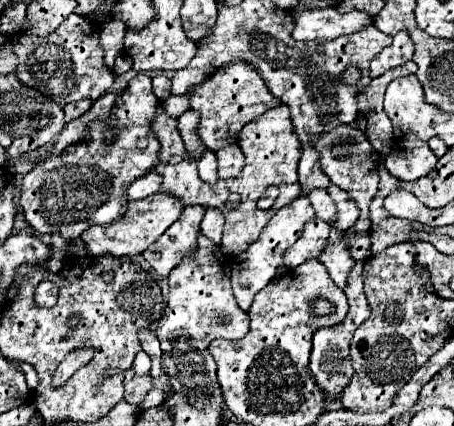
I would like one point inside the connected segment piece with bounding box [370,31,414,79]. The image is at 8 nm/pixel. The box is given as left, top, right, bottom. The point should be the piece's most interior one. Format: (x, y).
(402, 49)

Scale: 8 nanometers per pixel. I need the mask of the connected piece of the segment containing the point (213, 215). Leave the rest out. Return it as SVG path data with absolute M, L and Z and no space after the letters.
M208 209L204 219L202 219L202 233L212 239L216 245L220 245L220 239L222 239L222 227L224 227L224 219L222 219L222 211L214 211L214 209Z

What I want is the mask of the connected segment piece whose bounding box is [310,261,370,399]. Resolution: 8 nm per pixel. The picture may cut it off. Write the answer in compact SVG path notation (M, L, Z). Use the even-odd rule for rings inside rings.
M356 261L352 273L350 273L350 283L344 289L348 303L350 303L350 311L346 315L346 319L336 325L336 327L326 327L326 329L318 329L314 333L314 347L312 347L312 355L310 355L310 371L314 373L318 387L328 393L332 399L340 399L344 387L350 383L352 379L352 363L350 363L350 341L354 331L370 317L370 305L366 301L366 295L362 291L362 261Z

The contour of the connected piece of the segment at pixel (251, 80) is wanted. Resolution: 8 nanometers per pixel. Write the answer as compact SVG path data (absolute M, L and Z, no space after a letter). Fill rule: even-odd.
M234 61L220 67L210 79L198 85L194 95L190 97L190 105L202 115L198 125L200 139L210 151L218 151L222 147L228 147L230 143L238 143L240 129L262 113L266 113L268 109L278 107L280 101L268 91L262 77L258 75L258 71L252 69L252 65Z

